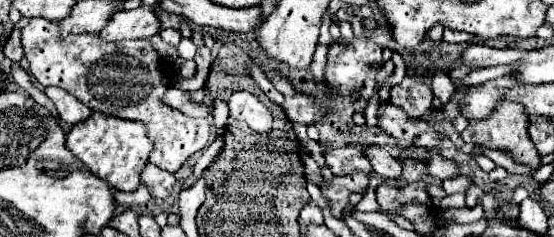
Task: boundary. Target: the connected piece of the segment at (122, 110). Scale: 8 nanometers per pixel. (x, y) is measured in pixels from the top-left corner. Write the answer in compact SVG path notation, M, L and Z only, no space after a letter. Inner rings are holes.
M36 17L22 29L22 45L30 61L30 73L42 87L62 87L92 111L142 121L154 143L150 161L166 171L178 171L190 155L208 147L212 123L186 117L162 101L172 85L172 73L164 69L164 57L152 47L150 39L108 43L100 33L76 33L62 39L58 29L58 21Z

